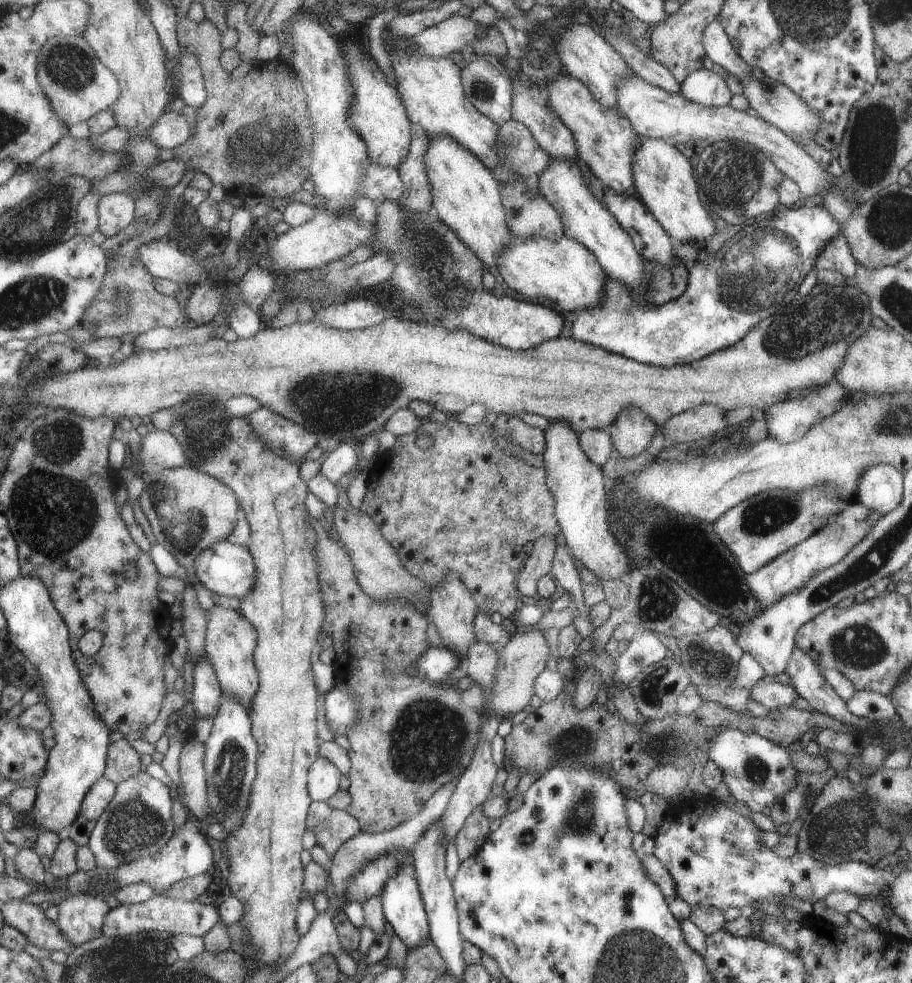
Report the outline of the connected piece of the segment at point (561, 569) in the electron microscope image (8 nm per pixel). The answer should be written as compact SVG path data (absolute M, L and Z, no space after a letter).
M565 543L557 546L553 560L552 574L557 578L561 591L568 591L576 599L581 599L583 584L580 582L580 575L576 571L574 556Z

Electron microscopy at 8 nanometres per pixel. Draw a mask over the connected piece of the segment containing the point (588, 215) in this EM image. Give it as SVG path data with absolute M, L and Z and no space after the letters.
M550 157L546 168L538 174L538 186L542 195L555 206L564 222L565 236L587 246L607 272L616 279L638 291L642 282L643 258L634 246L633 238L622 228L621 223L609 208L592 191L589 180L583 175L581 166L570 157Z

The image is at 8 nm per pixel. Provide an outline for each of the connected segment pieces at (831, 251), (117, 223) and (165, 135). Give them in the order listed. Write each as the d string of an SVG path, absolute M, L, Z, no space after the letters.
M841 232L823 249L815 265L818 270L828 269L845 276L846 282L857 276L857 259L850 250L848 239Z
M115 192L104 195L99 206L101 225L99 230L112 238L134 222L135 198L128 193Z
M166 111L153 125L149 137L159 148L179 148L191 137L192 124L188 122L181 111Z

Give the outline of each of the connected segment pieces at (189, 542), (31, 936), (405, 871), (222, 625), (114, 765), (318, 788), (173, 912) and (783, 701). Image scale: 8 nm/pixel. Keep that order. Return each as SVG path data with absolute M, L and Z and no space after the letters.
M190 466L174 467L142 476L145 482L140 508L147 516L154 536L190 577L195 575L195 561L209 546L226 541L237 528L241 515L237 494L220 479Z
M14 899L4 903L2 912L6 923L19 929L28 938L29 944L49 951L64 950L68 954L76 950L61 926L39 905Z
M407 859L397 876L387 881L380 900L387 922L391 924L395 934L402 940L407 949L416 948L428 940L431 936L428 914L421 895L420 883L417 881L415 866L411 860Z
M214 605L207 611L205 654L213 664L221 691L234 695L248 710L260 685L260 675L253 654L257 650L256 627L240 610Z
M128 738L112 744L107 760L107 777L118 784L132 778L142 768L138 753Z
M326 757L318 758L309 769L308 787L314 801L327 801L338 792L342 776L336 765Z
M155 894L150 900L130 904L123 903L109 912L103 928L103 934L112 938L128 937L134 933L167 932L171 935L186 933L197 937L203 937L214 925L220 922L218 916L218 903L203 905L198 901L183 901Z
M766 683L751 689L749 694L750 704L748 708L753 709L756 704L764 706L766 709L790 706L797 699L799 694L792 685L776 683Z

